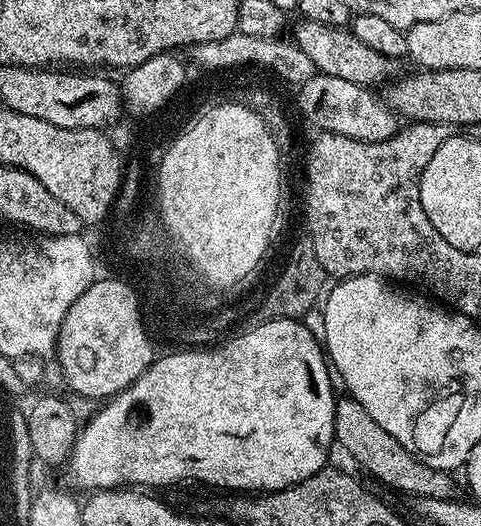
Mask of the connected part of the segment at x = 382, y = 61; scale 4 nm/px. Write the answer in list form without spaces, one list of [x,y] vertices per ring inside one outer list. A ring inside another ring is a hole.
[[[298,19],[296,23],[291,39],[299,46],[299,50],[303,50],[303,54],[307,54],[307,58],[311,58],[314,69],[320,75],[343,78],[346,82],[355,82],[370,90],[380,89],[402,75],[402,61],[371,50],[364,42],[359,42],[359,38],[355,38],[348,27],[323,26],[323,22],[302,19]]]

